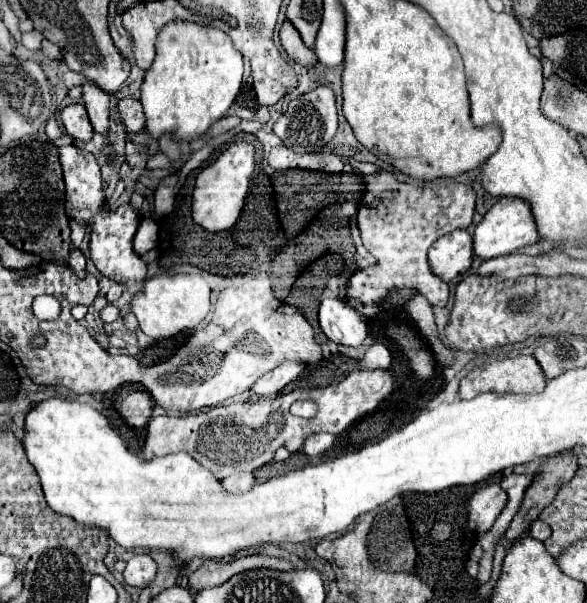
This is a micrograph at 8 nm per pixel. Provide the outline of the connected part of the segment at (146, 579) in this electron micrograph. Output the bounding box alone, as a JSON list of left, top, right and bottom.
[124,553,156,587]

